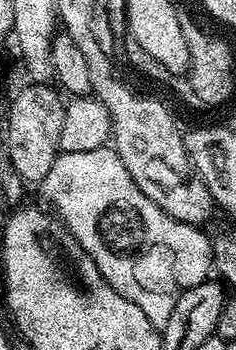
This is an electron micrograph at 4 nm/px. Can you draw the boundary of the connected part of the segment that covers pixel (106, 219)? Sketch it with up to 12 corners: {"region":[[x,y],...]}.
{"region":[[114,149],[60,153],[41,190],[156,328],[212,277]]}

